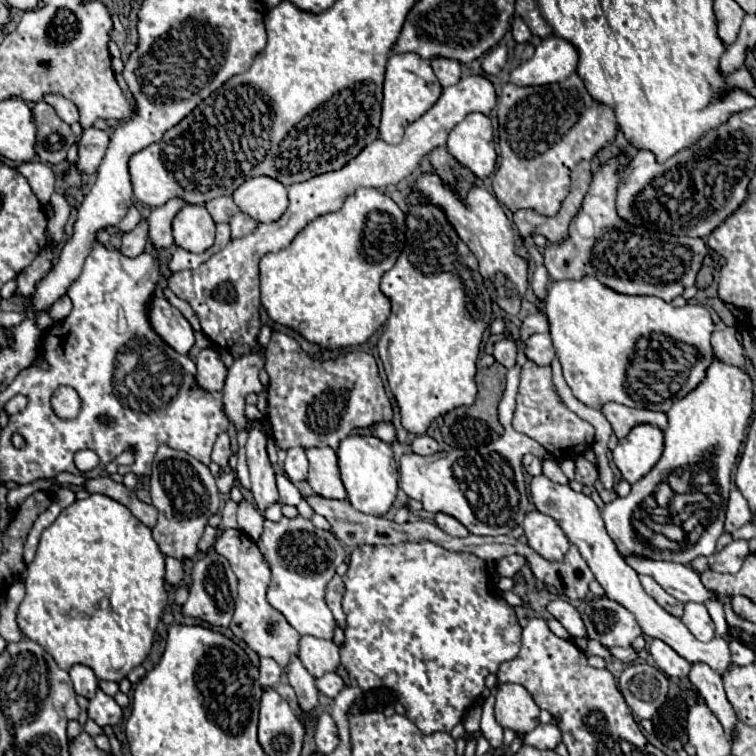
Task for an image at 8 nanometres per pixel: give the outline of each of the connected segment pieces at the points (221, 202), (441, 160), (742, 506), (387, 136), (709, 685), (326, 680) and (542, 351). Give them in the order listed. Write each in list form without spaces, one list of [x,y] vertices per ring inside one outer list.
[[[217,197],[217,199],[211,199],[207,205],[207,211],[211,213],[213,221],[215,223],[229,223],[229,219],[239,213],[239,207],[233,203],[231,197]]]
[[[435,147],[429,153],[429,161],[433,173],[443,181],[443,185],[455,189],[455,195],[465,201],[465,195],[477,185],[477,177],[467,167],[459,165],[459,161],[447,153],[447,147]]]
[[[731,489],[731,495],[729,495],[729,507],[727,507],[727,519],[725,519],[725,531],[727,533],[733,533],[735,529],[743,527],[745,523],[749,523],[753,519],[749,507],[747,507],[747,501],[743,499],[743,495],[739,493],[739,489]]]
[[[393,53],[387,61],[387,73],[385,73],[385,99],[383,99],[383,117],[381,117],[381,139],[387,143],[399,143],[403,139],[403,131],[407,125],[417,121],[425,111],[429,111],[435,101],[441,95],[441,85],[429,65],[429,61],[423,61],[421,57],[413,53]]]
[[[693,663],[689,671],[689,681],[699,689],[699,695],[705,699],[707,707],[715,713],[715,717],[721,721],[725,733],[733,737],[733,727],[735,727],[735,711],[727,701],[727,695],[723,691],[721,675],[715,673],[709,665],[703,663]]]
[[[327,673],[321,679],[317,679],[317,687],[327,697],[337,697],[339,691],[345,689],[345,681],[337,673]]]
[[[535,333],[523,343],[523,353],[537,365],[549,365],[555,357],[555,349],[549,333]]]

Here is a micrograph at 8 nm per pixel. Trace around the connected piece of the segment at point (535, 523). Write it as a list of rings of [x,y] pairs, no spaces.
[[[533,509],[527,513],[523,527],[531,549],[535,549],[547,561],[563,561],[571,545],[553,517]]]

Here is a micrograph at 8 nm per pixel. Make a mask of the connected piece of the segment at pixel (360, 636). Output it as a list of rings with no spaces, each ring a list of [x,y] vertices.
[[[399,543],[399,545],[361,545],[351,553],[349,571],[343,577],[347,615],[341,663],[363,691],[387,687],[397,693],[405,715],[421,733],[451,731],[463,721],[465,711],[485,689],[487,673],[497,673],[503,661],[517,657],[521,649],[521,629],[513,607],[503,597],[489,593],[487,561],[469,553],[449,553],[439,545]]]

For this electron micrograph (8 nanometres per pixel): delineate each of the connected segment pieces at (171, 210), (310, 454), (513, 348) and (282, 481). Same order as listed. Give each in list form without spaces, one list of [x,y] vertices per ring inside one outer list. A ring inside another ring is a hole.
[[[171,199],[161,207],[155,207],[151,215],[147,217],[149,221],[149,239],[157,251],[167,249],[173,245],[173,235],[171,235],[171,221],[177,215],[177,211],[185,205],[181,199]]]
[[[313,447],[307,449],[307,461],[309,461],[309,485],[311,489],[327,499],[345,499],[347,491],[339,477],[337,467],[337,453],[331,447]]]
[[[501,339],[501,341],[497,341],[497,343],[495,343],[493,357],[495,357],[501,365],[505,365],[507,369],[511,369],[511,367],[515,365],[515,361],[517,361],[517,345],[515,345],[515,341],[511,341],[511,339]]]
[[[277,475],[277,487],[279,487],[279,503],[281,505],[295,505],[295,507],[299,505],[301,493],[285,475]]]

